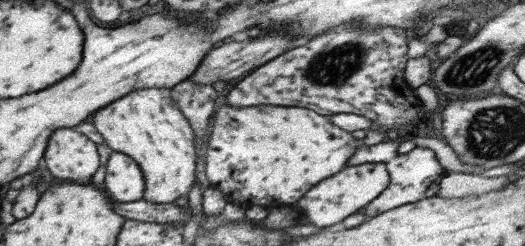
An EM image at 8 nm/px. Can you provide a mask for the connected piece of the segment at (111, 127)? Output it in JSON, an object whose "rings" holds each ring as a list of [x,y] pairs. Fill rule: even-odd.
{"rings":[[[168,88],[132,90],[118,100],[99,108],[92,118],[111,151],[130,156],[142,172],[142,200],[154,204],[172,204],[176,198],[187,196],[194,182],[196,149],[189,122],[182,116]]]}

